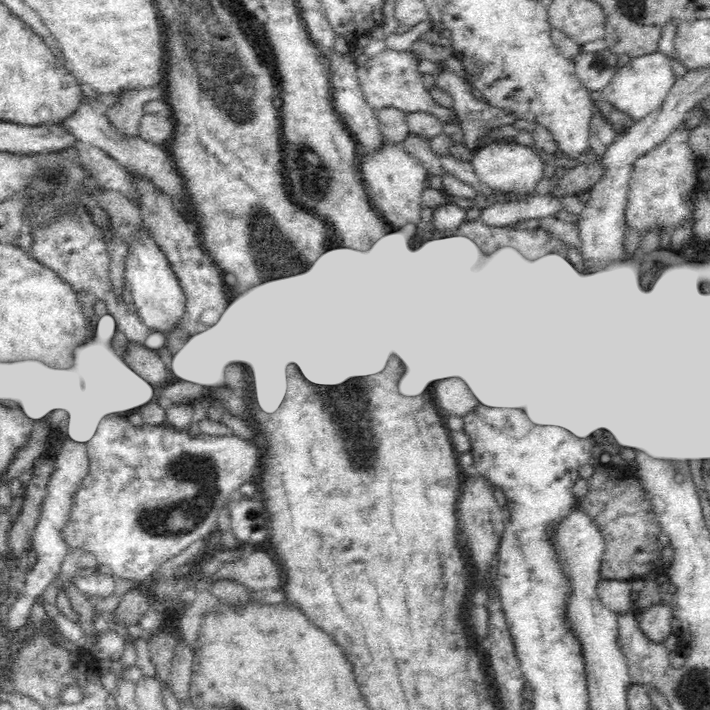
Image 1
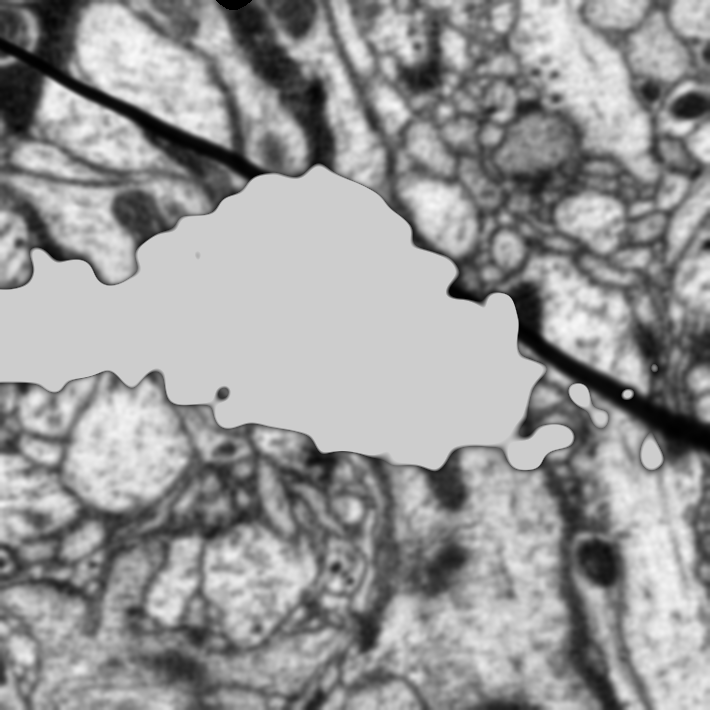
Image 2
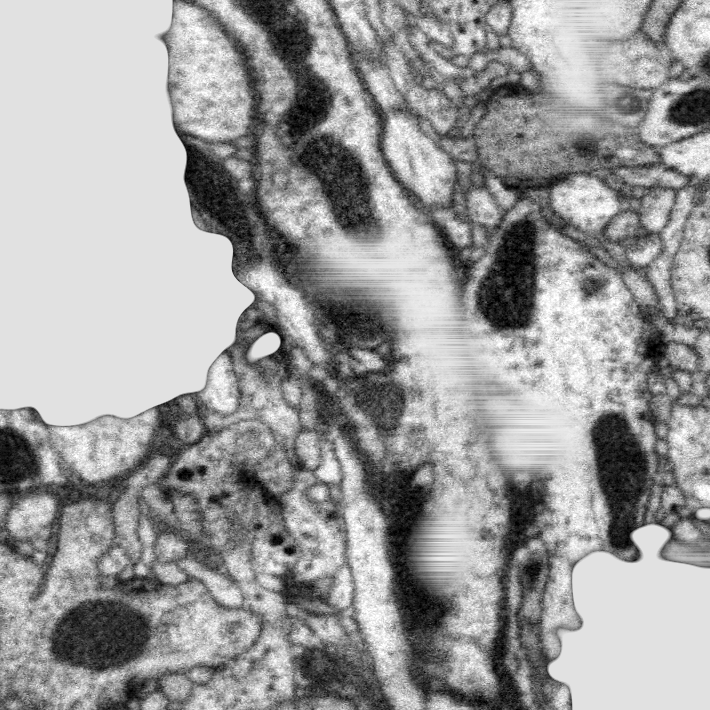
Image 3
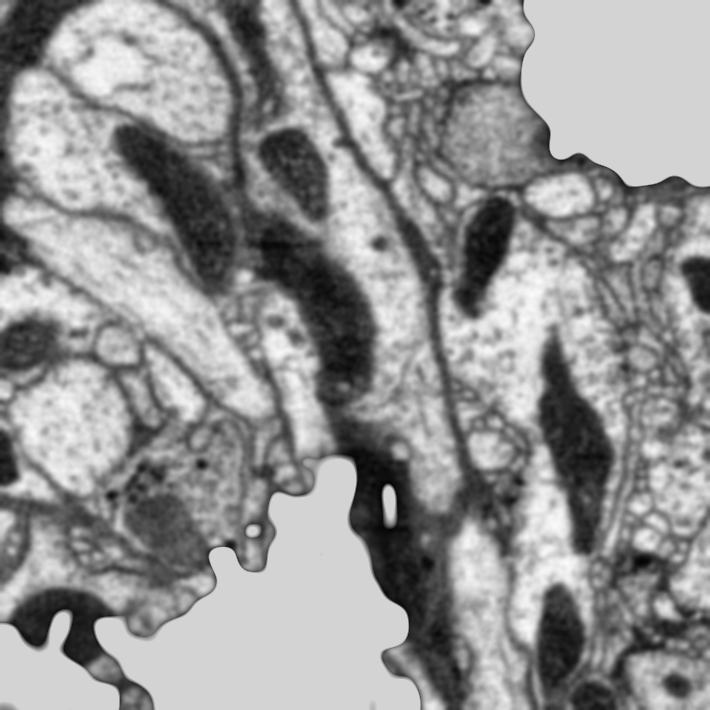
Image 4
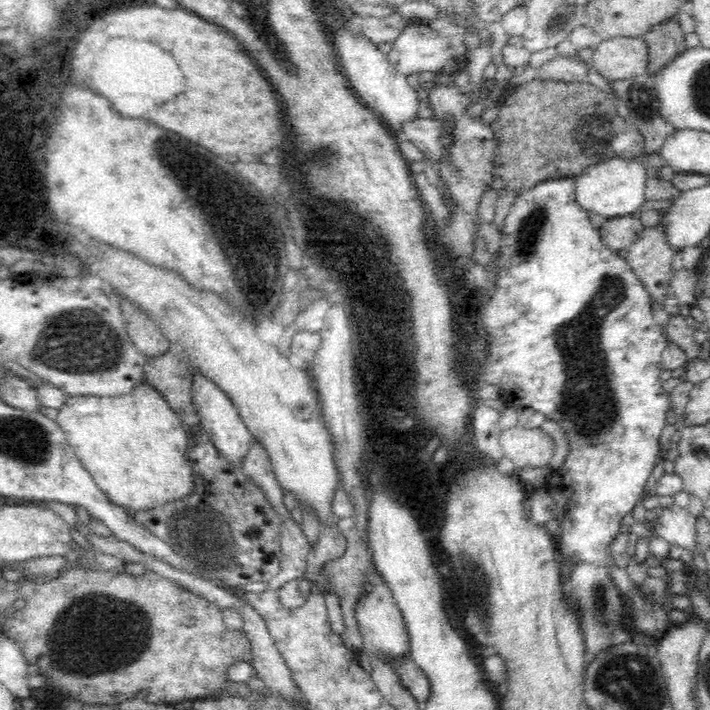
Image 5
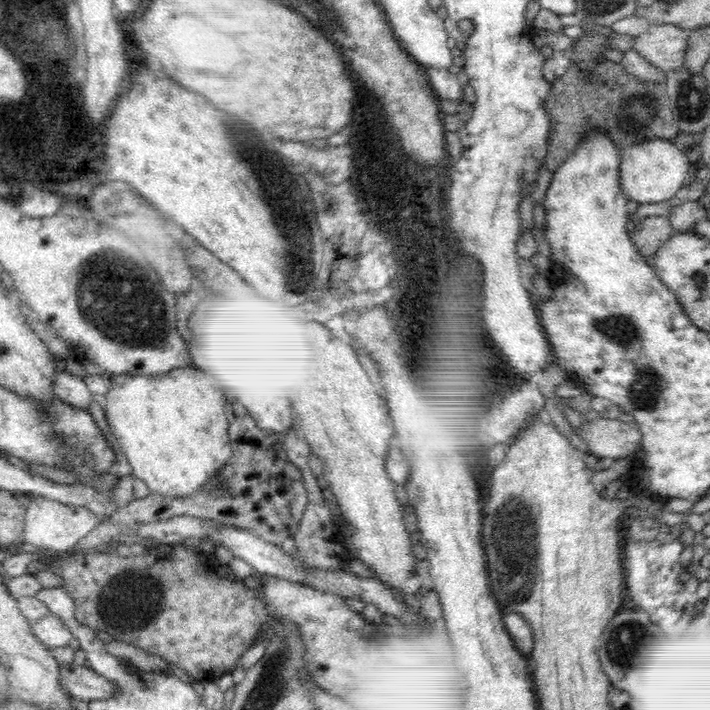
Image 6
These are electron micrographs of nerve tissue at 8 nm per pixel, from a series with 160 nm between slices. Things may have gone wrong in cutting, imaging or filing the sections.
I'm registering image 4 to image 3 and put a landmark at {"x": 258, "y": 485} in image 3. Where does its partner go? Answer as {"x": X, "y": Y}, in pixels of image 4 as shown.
{"x": 222, "y": 479}

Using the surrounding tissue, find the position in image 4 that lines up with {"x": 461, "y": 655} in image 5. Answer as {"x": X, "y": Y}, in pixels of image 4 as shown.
{"x": 416, "y": 640}

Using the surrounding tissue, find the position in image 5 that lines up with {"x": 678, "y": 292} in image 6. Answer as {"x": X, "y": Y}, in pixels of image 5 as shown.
{"x": 640, "y": 293}

